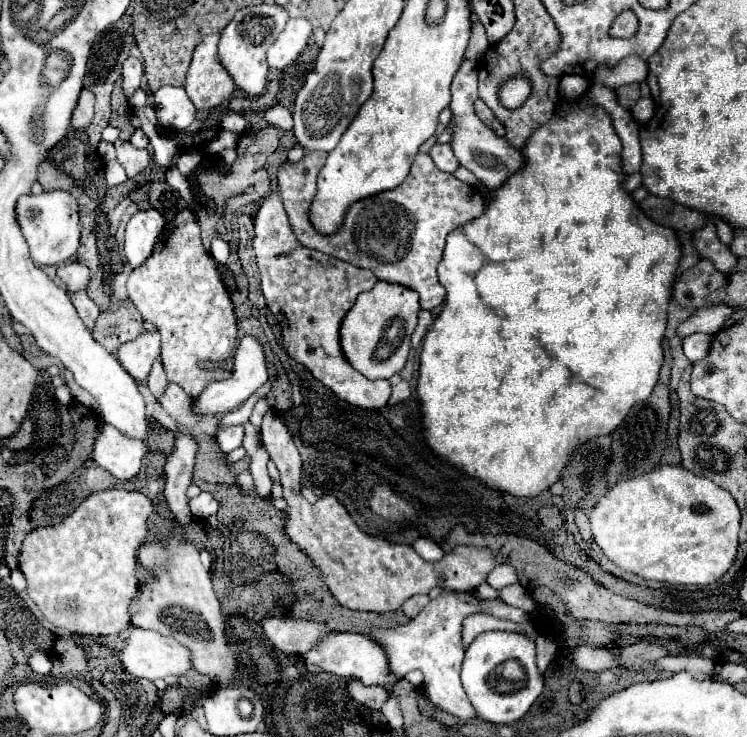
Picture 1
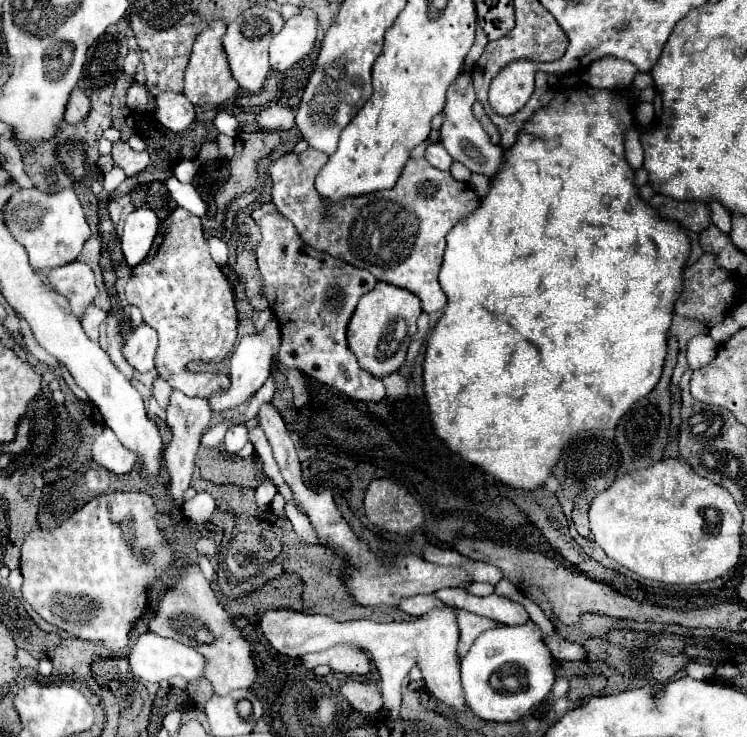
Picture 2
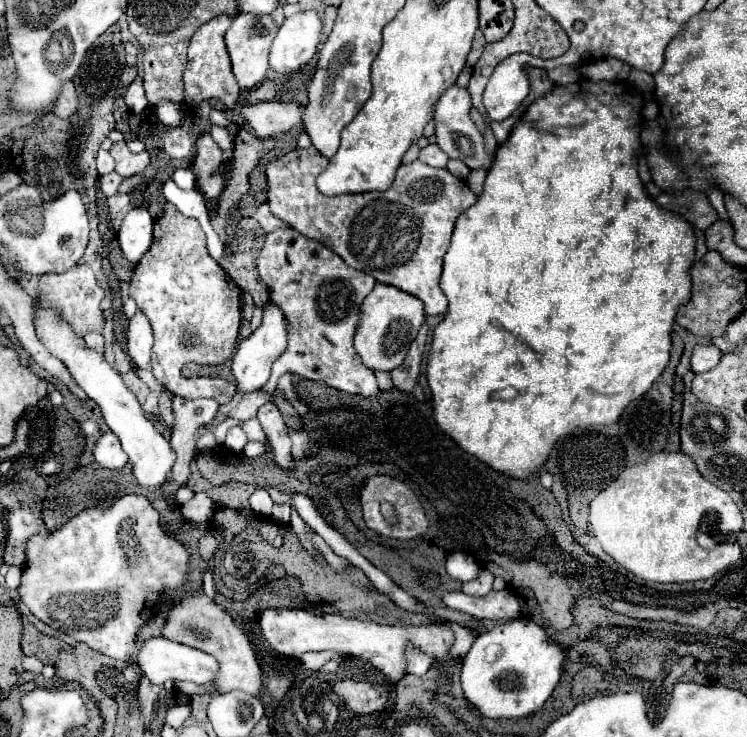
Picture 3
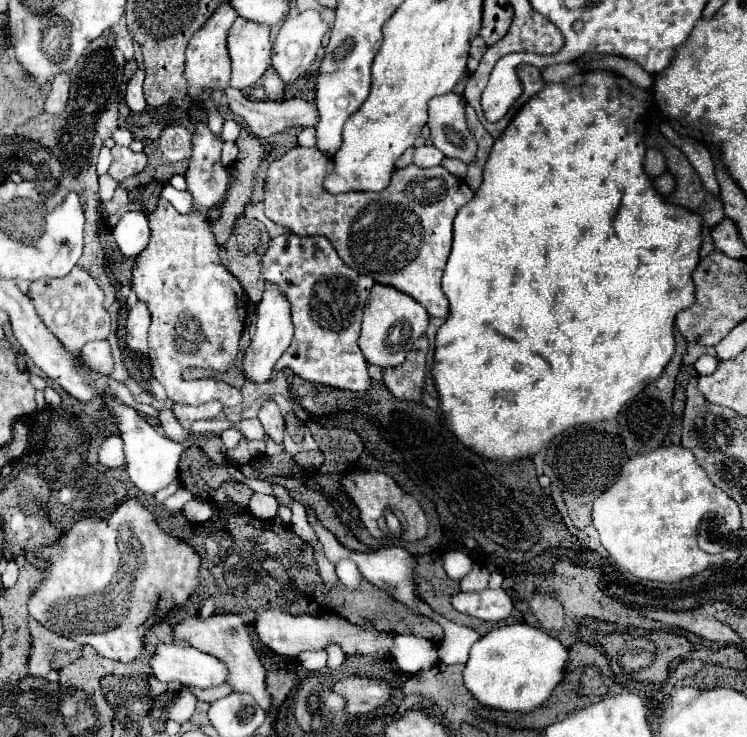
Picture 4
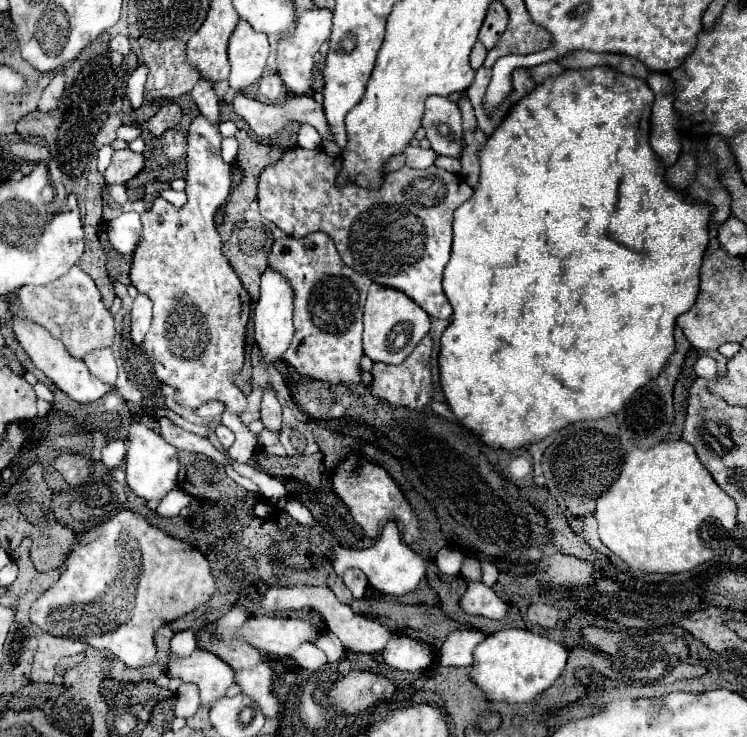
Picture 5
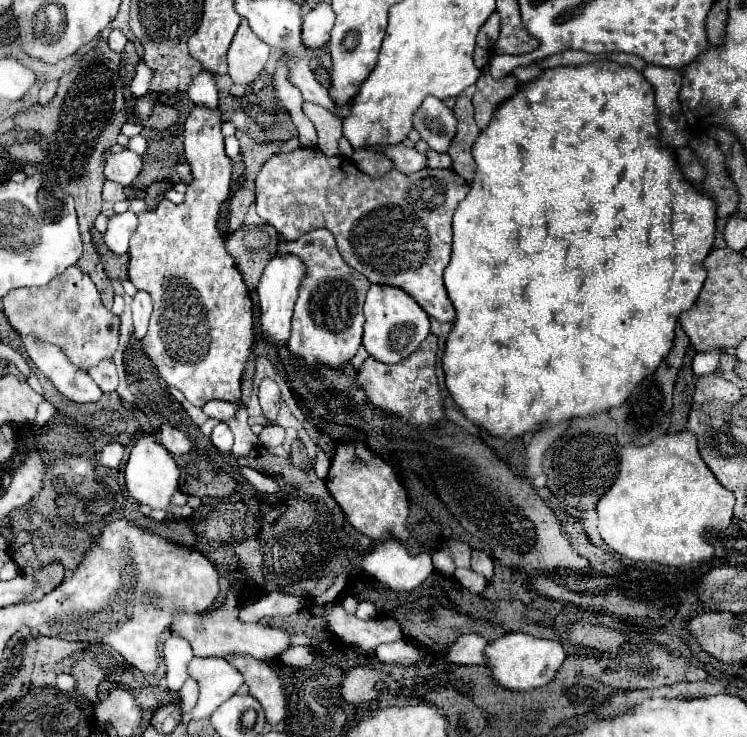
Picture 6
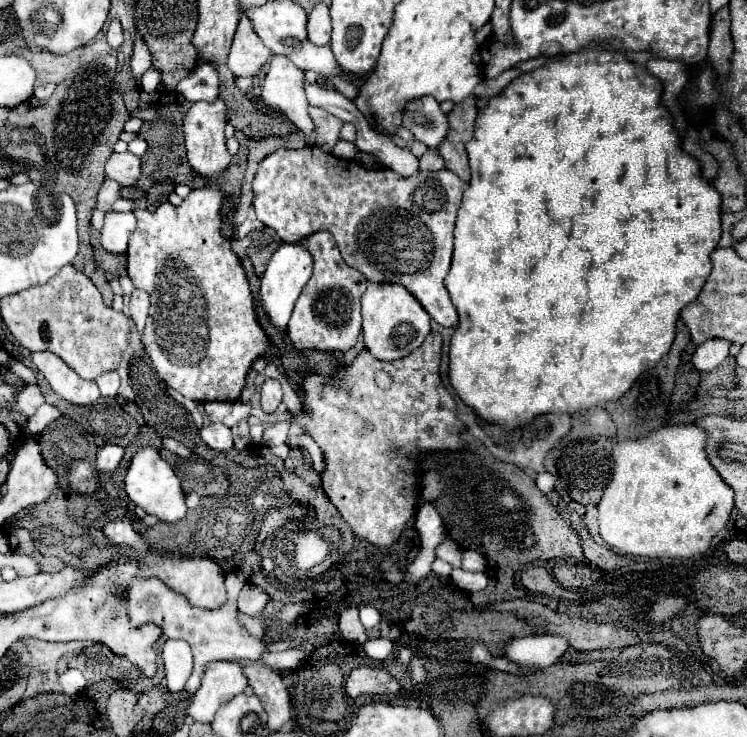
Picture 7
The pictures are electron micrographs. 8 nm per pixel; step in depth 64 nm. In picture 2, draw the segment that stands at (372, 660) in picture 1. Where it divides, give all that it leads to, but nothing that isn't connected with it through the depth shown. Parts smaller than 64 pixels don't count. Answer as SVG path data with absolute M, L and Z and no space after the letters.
M336 646L318 654L306 654L302 660L306 666L330 664L334 672L346 672L346 674L368 674L372 668L368 656L364 656L364 652L352 646Z

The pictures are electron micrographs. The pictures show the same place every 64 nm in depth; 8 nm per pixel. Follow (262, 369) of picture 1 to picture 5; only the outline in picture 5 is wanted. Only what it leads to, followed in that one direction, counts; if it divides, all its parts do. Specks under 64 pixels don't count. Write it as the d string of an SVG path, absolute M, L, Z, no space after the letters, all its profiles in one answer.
M266 268L260 282L260 298L254 310L254 336L260 348L260 354L264 356L264 362L274 362L282 358L286 348L290 346L294 326L292 326L292 302L294 302L294 290L288 278L284 278L274 268Z

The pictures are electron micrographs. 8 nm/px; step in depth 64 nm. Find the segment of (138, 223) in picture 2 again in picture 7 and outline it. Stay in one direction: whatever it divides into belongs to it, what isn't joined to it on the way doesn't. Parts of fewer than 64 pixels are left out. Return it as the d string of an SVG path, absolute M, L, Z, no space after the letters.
M106 212L104 216L104 226L100 230L100 244L104 250L112 254L122 254L126 252L128 238L136 228L136 218L132 212Z

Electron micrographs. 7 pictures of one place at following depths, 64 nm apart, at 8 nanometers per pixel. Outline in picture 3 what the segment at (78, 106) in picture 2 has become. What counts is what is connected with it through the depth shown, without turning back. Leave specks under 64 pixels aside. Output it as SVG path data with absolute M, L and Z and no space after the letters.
M64 82L60 88L60 96L54 104L54 114L60 118L68 118L70 114L74 114L78 108L78 98L76 98L76 90L72 82Z

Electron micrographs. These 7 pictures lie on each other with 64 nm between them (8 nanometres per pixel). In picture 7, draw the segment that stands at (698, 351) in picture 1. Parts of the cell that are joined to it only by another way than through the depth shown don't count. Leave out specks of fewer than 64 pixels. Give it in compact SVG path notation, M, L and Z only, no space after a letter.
M706 340L696 348L692 362L700 372L710 372L722 360L728 358L728 348L730 348L728 340Z

